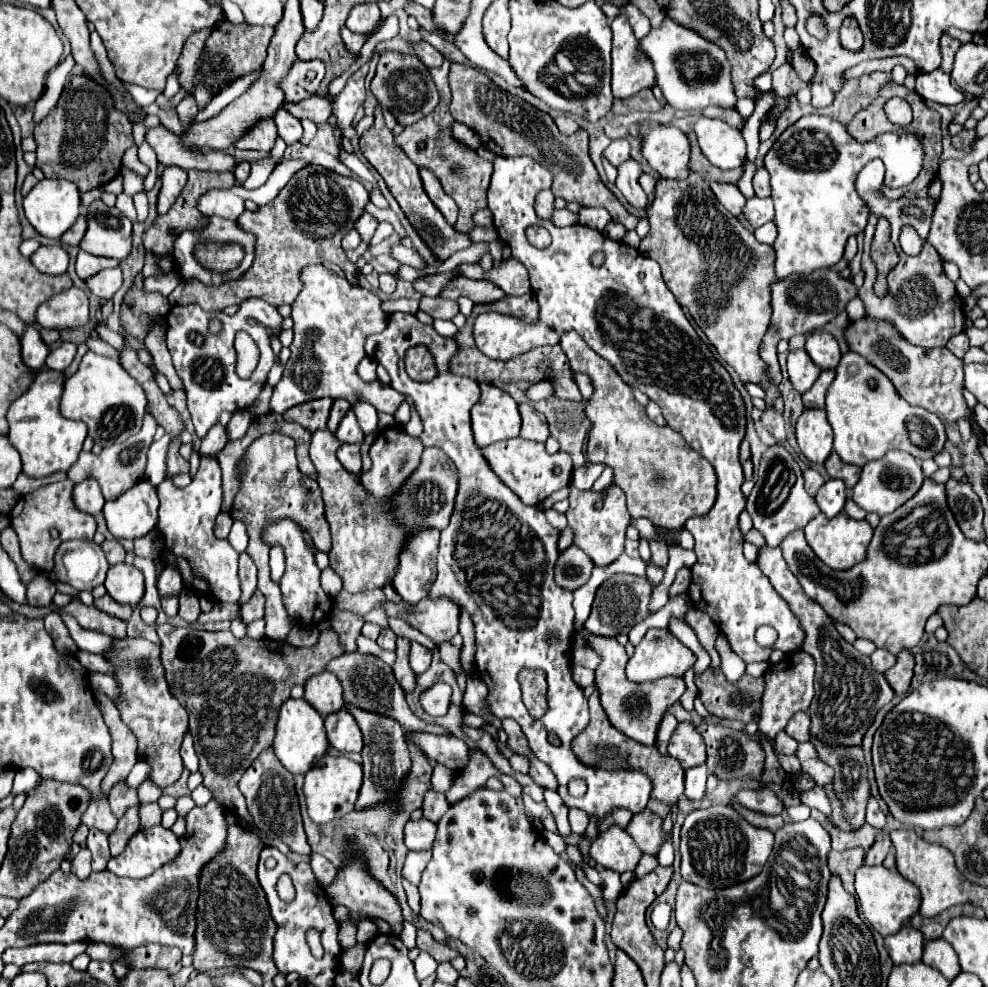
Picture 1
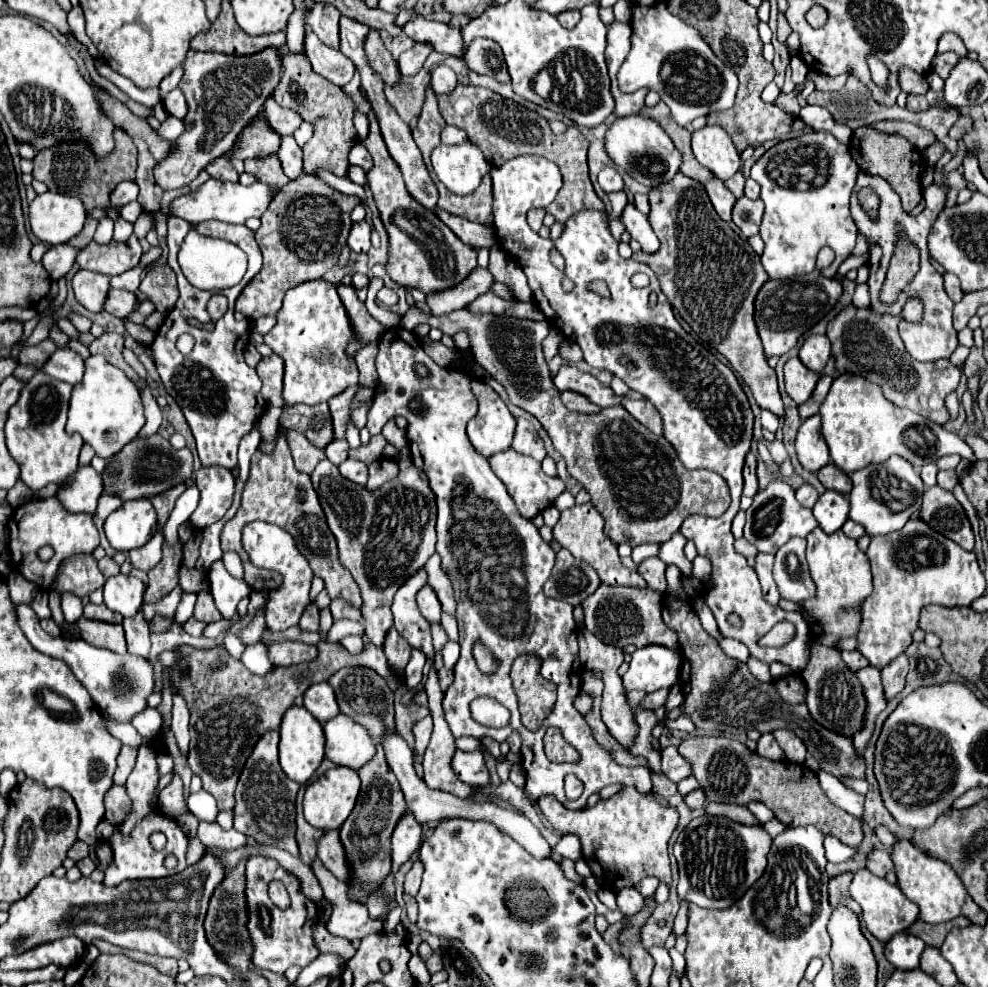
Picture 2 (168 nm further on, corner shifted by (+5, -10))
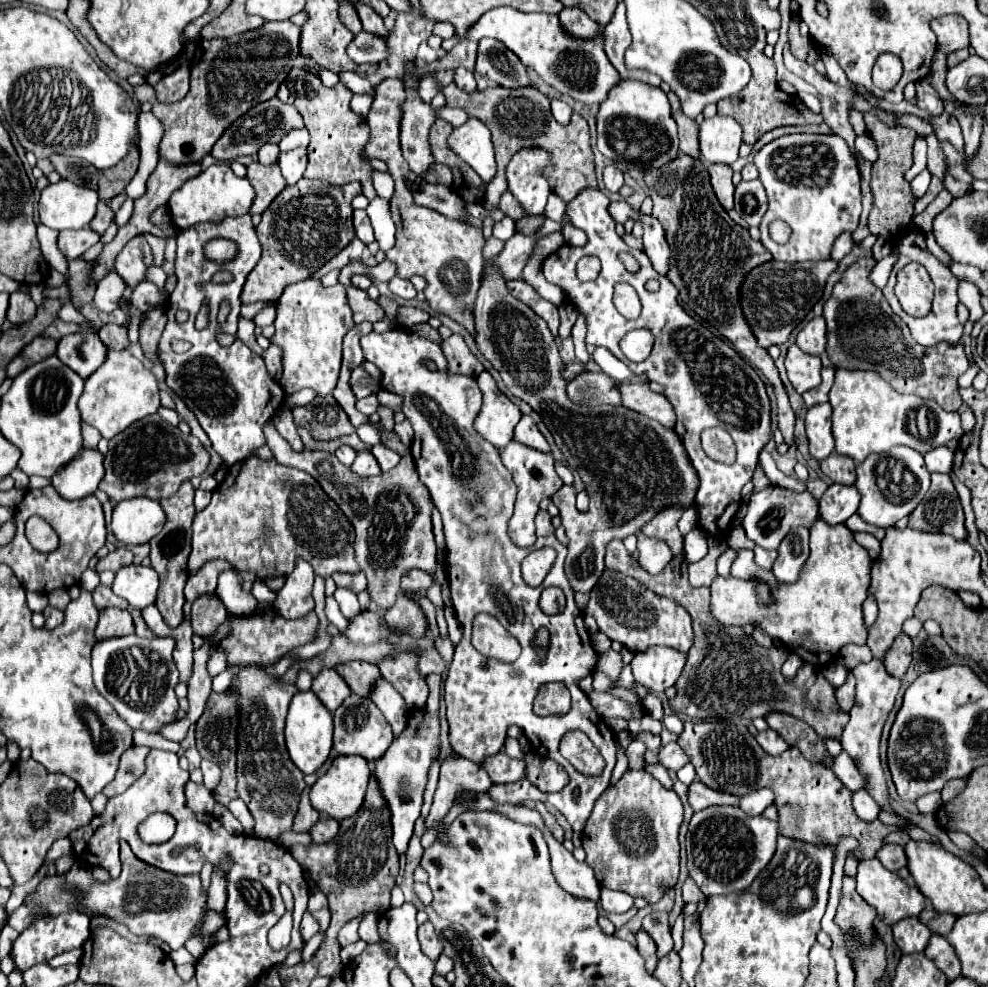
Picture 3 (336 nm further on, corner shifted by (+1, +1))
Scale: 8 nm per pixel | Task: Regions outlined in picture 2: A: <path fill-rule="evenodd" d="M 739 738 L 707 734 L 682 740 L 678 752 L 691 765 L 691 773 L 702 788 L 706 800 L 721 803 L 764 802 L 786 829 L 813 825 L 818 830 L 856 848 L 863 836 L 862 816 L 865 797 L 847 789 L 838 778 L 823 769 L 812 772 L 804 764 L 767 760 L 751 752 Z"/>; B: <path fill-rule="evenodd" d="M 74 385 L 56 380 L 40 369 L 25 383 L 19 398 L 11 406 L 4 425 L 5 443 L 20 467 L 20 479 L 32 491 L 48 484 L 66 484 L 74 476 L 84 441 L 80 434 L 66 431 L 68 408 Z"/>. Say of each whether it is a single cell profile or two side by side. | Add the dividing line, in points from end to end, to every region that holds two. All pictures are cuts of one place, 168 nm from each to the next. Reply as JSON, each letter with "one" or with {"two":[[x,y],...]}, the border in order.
{"A":{"two":[[816,772],[815,775],[819,786],[827,797],[837,806],[861,819]]},"B":"one"}

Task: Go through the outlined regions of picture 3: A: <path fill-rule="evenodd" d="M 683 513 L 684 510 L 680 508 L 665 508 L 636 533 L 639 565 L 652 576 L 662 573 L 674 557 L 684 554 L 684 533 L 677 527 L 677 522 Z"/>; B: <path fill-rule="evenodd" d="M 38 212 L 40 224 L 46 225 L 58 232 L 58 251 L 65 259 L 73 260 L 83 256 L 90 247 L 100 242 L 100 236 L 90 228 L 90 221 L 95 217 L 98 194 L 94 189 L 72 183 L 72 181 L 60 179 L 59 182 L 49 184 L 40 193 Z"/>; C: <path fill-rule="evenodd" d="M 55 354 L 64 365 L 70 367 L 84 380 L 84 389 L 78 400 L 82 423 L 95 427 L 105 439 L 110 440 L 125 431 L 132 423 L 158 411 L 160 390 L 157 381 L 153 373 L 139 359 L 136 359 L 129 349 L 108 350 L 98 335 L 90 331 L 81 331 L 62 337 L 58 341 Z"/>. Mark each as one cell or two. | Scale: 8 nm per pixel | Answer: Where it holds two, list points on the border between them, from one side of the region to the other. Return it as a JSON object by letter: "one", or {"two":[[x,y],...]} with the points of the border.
{"A":{"two":[[640,532],[645,536],[662,540],[674,556]]},"B":{"two":[[89,226],[65,229],[58,232]]},"C":{"two":[[107,349],[103,361],[84,380]]}}

